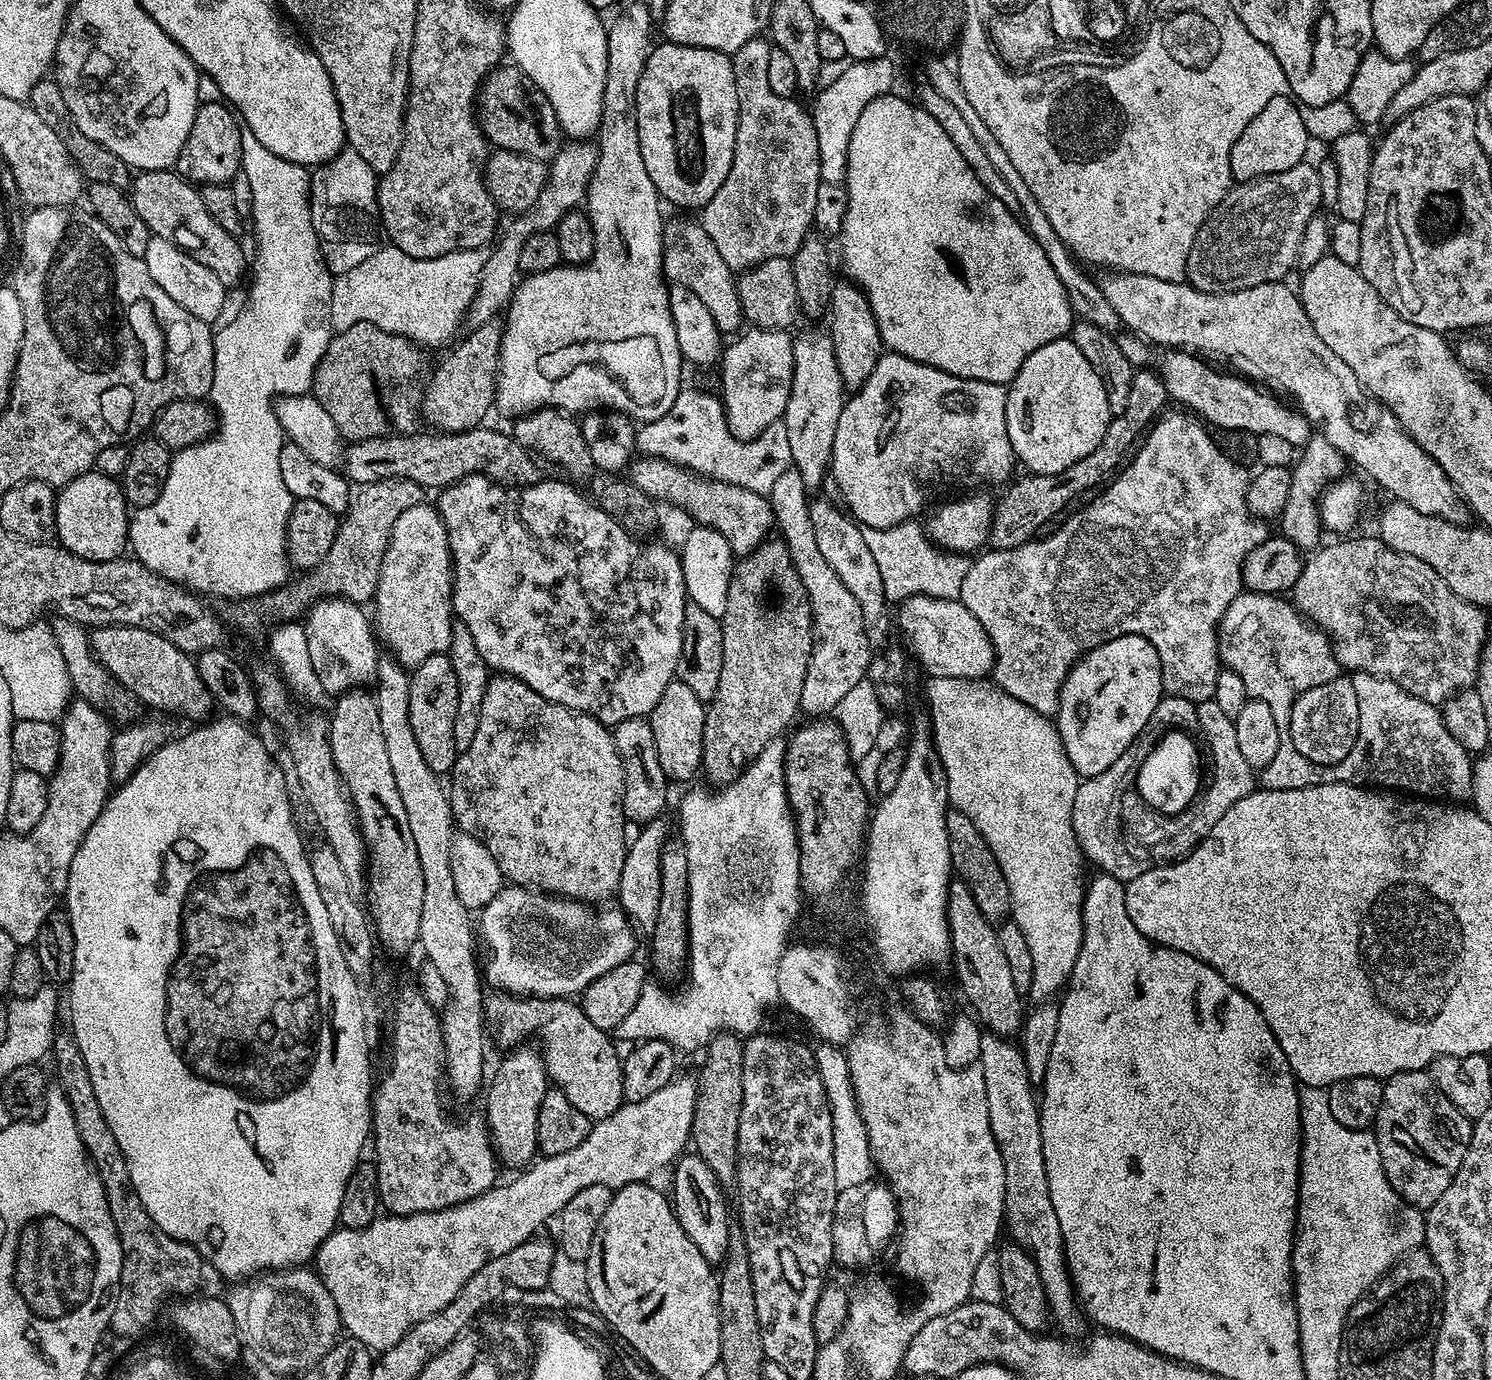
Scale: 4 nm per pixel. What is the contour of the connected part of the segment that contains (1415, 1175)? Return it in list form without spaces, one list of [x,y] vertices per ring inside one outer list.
[[[1427,1071],[1399,1072],[1384,1080],[1382,1106],[1376,1115],[1374,1131],[1382,1170],[1388,1179],[1388,1187],[1401,1196],[1405,1205],[1419,1210],[1427,1210],[1446,1194],[1446,1186],[1454,1182],[1458,1170],[1462,1166],[1462,1158],[1466,1158],[1466,1150],[1470,1146],[1473,1121],[1462,1115],[1459,1108],[1438,1090]]]

